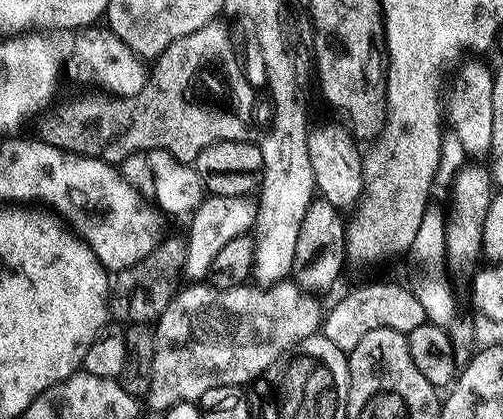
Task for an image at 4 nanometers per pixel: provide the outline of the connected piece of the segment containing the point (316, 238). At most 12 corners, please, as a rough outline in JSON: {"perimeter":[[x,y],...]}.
{"perimeter":[[312,199],[297,230],[290,279],[327,292],[345,265],[340,209]]}

